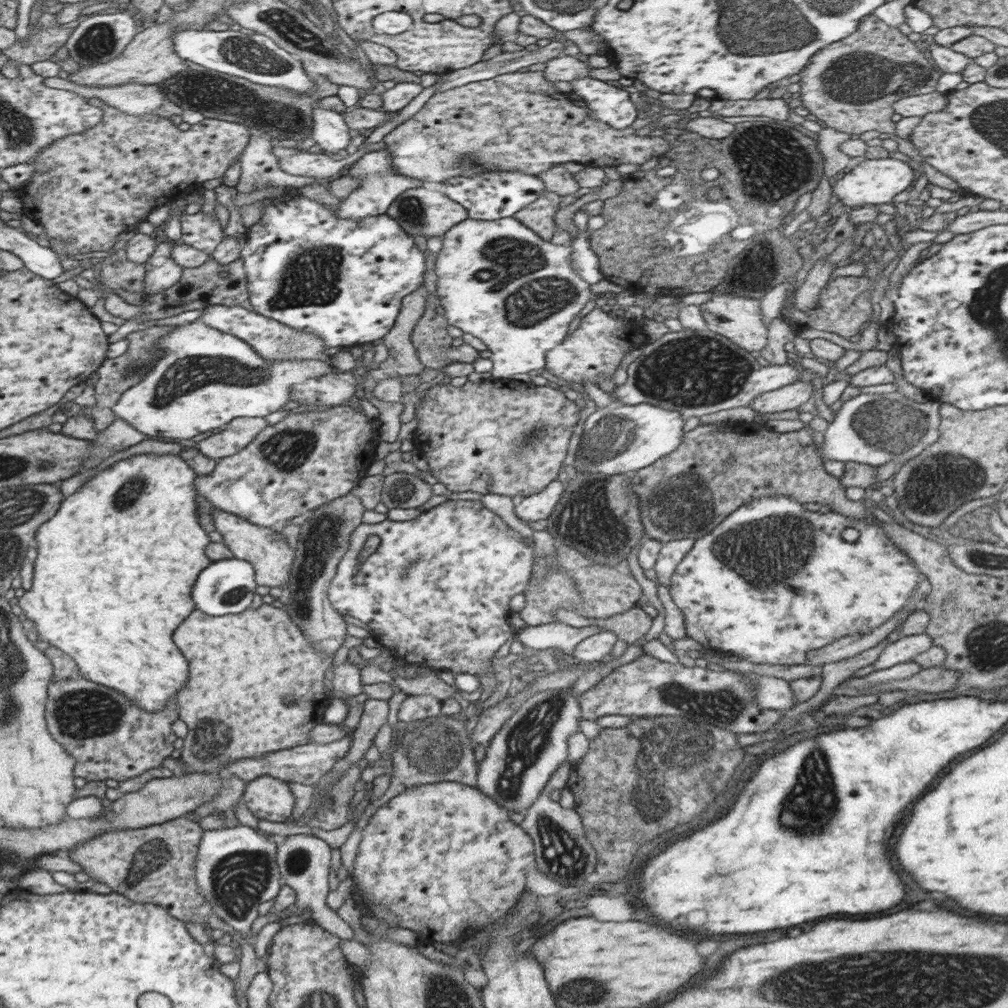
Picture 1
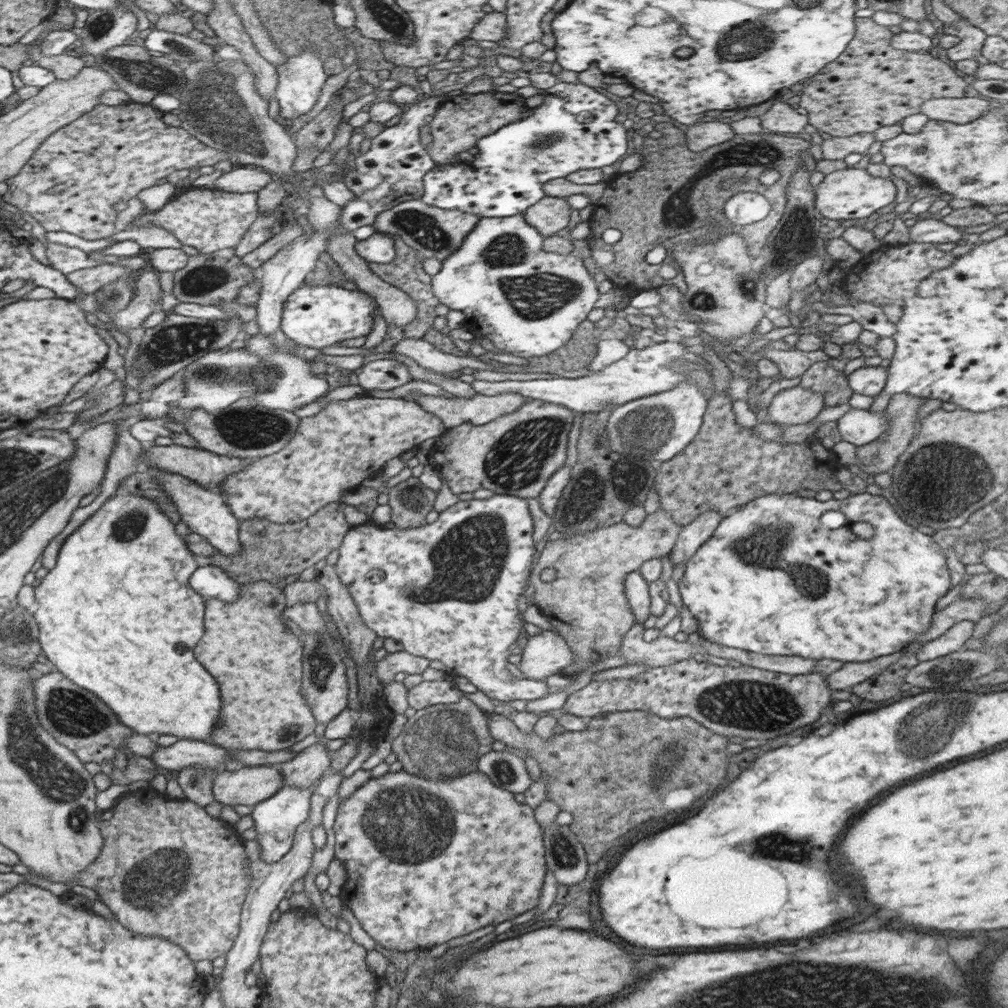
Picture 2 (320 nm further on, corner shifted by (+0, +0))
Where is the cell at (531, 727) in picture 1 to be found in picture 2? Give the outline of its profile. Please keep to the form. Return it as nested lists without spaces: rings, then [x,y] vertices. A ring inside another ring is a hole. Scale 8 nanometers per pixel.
[[[490,751],[477,757],[478,771],[487,774],[498,788],[516,793],[528,790],[534,782],[524,765],[524,759],[509,751]]]

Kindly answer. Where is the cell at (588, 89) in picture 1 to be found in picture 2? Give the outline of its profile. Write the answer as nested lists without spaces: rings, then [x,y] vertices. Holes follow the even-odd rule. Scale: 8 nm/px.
[[[559,81],[551,89],[543,93],[543,102],[537,107],[534,107],[524,120],[515,121],[514,124],[508,124],[503,128],[500,128],[497,132],[491,133],[489,136],[484,136],[482,139],[478,140],[477,148],[480,149],[480,153],[473,158],[467,158],[466,161],[461,162],[457,165],[442,165],[430,170],[426,173],[423,179],[424,193],[420,200],[422,203],[434,206],[442,209],[458,209],[462,212],[468,212],[470,214],[481,216],[481,218],[504,218],[507,216],[514,216],[518,213],[524,213],[526,209],[530,208],[539,202],[542,198],[545,198],[544,184],[550,180],[556,178],[567,178],[569,174],[572,174],[582,169],[594,169],[602,168],[604,166],[614,164],[619,158],[622,158],[626,154],[627,148],[627,138],[628,134],[626,128],[617,122],[617,116],[621,114],[616,106],[615,102],[608,99],[606,95],[598,93],[594,88],[586,86],[582,83],[565,83]]]

